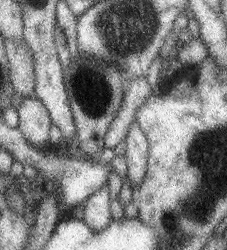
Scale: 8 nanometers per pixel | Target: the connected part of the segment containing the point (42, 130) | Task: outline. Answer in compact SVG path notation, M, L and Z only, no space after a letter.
M24 97L16 111L19 118L18 128L25 139L35 148L45 145L45 141L49 140L52 119L41 101L34 97Z

